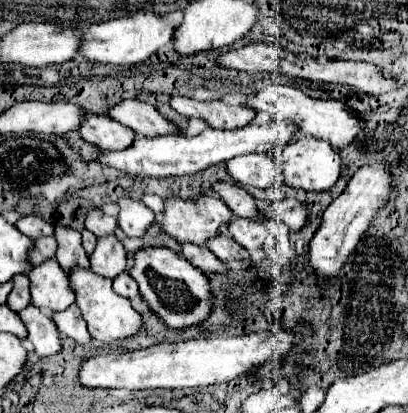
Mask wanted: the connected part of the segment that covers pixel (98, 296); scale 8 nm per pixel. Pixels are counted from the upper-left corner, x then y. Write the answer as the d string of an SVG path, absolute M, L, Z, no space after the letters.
M75 266L73 272L69 274L69 284L71 284L71 290L75 294L75 304L79 306L81 316L87 322L87 328L95 340L117 342L117 340L123 340L123 338L137 334L137 330L141 326L141 316L137 310L133 310L133 306L127 298L113 292L111 280L97 276L95 272L91 272L87 268Z

